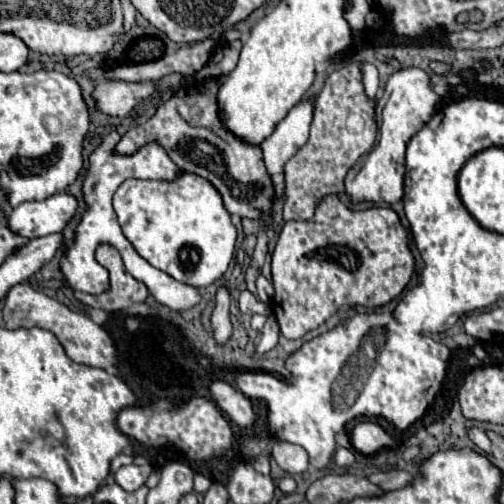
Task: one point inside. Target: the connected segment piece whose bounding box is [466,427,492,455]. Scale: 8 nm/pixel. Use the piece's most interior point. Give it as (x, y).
(479, 438)

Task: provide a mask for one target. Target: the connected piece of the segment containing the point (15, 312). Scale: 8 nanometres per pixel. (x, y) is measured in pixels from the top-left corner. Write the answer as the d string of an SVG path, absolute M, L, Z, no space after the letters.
M18 283L18 285L10 287L2 311L4 311L6 329L20 329L20 327L46 329L46 331L56 335L56 339L64 347L66 355L76 363L90 365L90 367L100 367L100 369L112 369L114 363L116 363L114 343L112 343L110 335L100 325L96 325L84 313L72 311L66 305L62 305L60 301L56 301L56 299L52 299L52 297L40 293L40 291L34 291L26 283Z

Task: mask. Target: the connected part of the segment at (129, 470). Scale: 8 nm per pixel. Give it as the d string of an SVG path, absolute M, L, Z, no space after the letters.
M124 465L114 473L116 483L124 489L124 491L136 491L138 487L142 487L148 479L148 473L144 471L144 467L138 465Z

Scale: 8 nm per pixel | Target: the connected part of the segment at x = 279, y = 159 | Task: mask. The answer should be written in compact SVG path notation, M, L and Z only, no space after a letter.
M302 101L276 125L276 131L260 145L264 165L274 185L272 203L284 197L284 163L308 141L314 101Z

